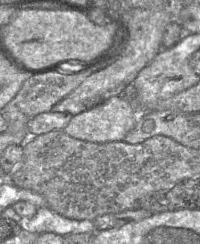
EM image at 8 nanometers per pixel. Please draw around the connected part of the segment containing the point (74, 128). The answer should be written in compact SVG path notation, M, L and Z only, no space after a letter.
M113 96L72 117L64 132L94 143L123 141L135 126L140 111L123 96Z

